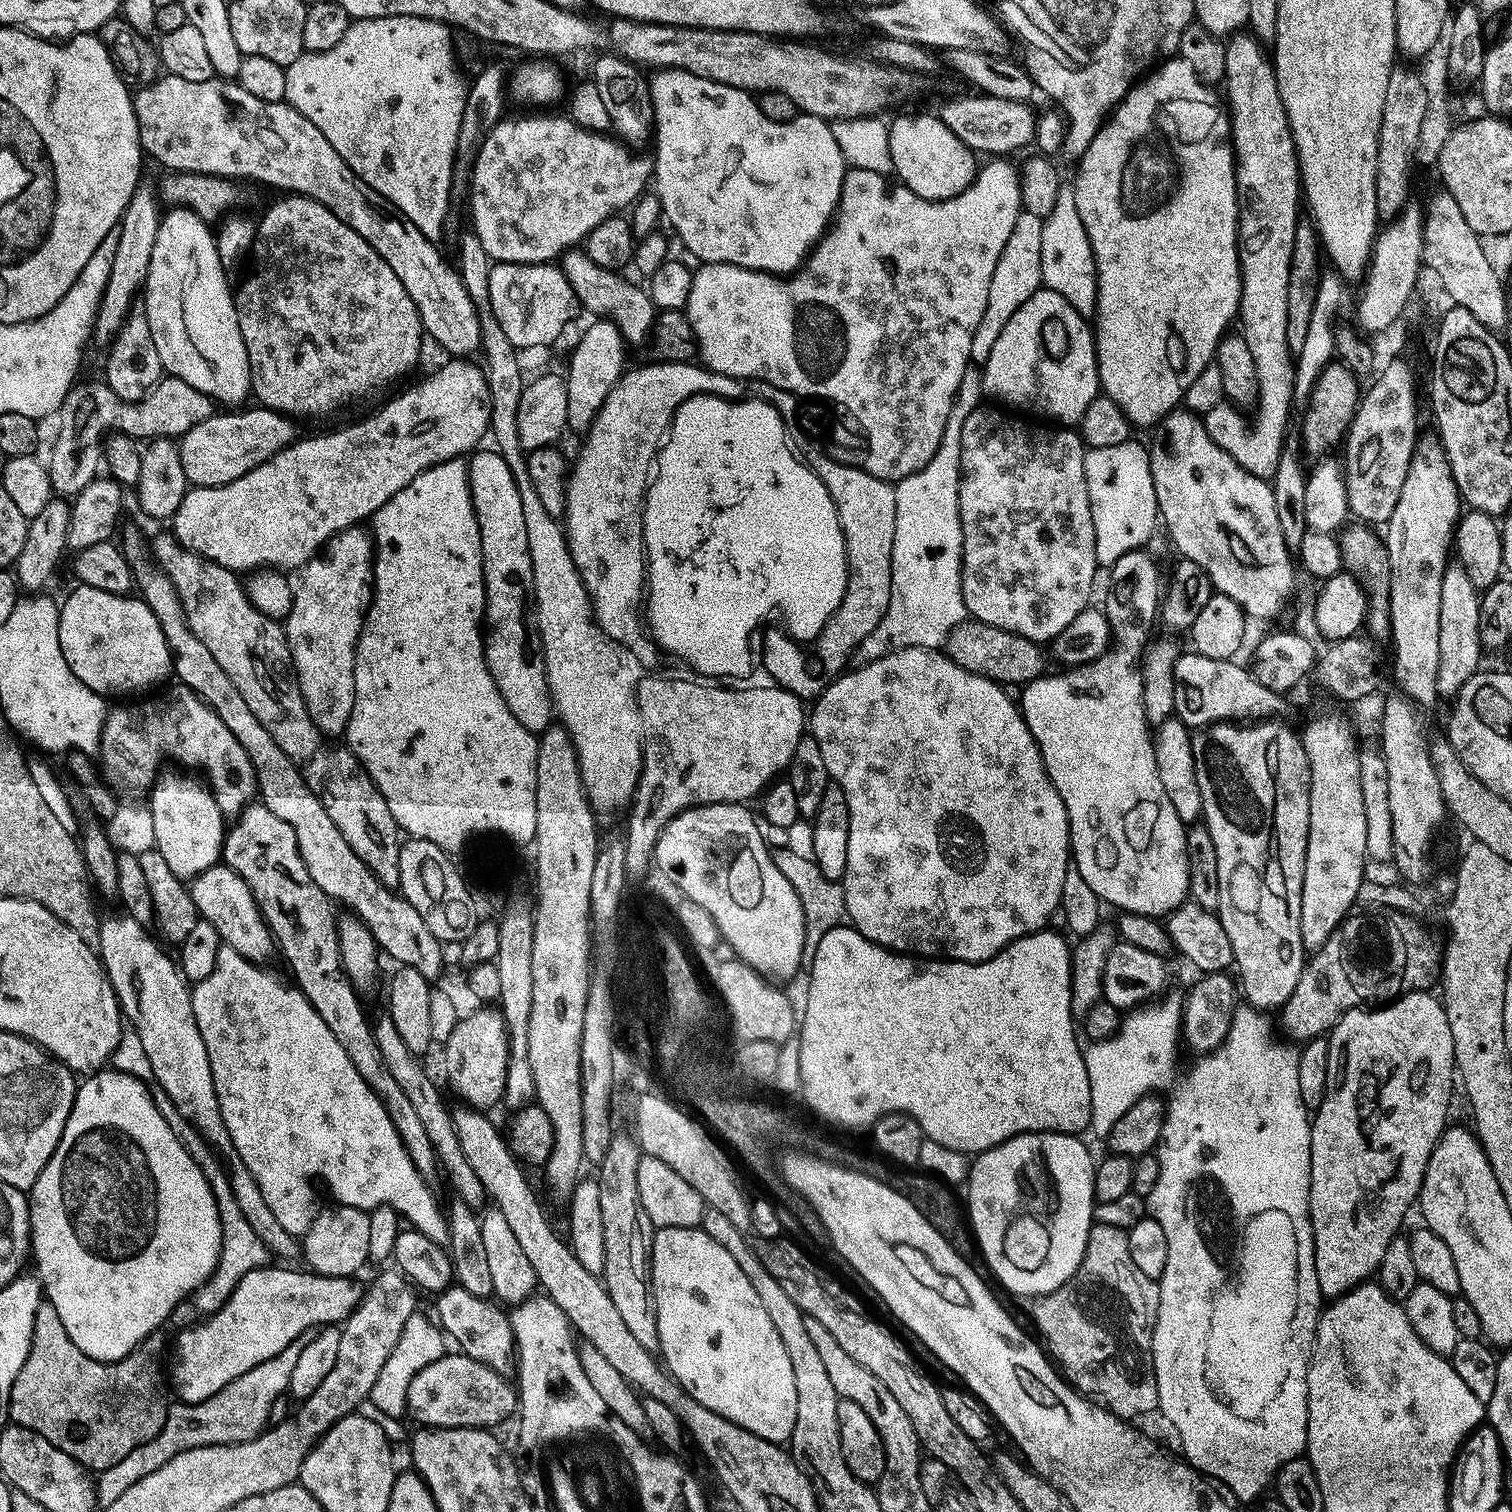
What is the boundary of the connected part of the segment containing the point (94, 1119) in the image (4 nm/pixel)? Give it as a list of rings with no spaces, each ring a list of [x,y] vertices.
[[[101,1070],[95,1074],[89,1075],[88,1080],[79,1085],[76,1093],[76,1105],[74,1110],[70,1114],[70,1122],[66,1126],[64,1131],[64,1137],[62,1142],[58,1146],[58,1150],[54,1154],[54,1158],[50,1158],[50,1162],[46,1166],[46,1170],[39,1176],[38,1182],[32,1187],[30,1193],[30,1205],[31,1210],[31,1226],[32,1226],[32,1243],[31,1253],[34,1257],[34,1264],[36,1260],[36,1268],[38,1271],[38,1279],[42,1285],[43,1295],[46,1297],[47,1303],[54,1306],[54,1310],[58,1310],[58,1315],[62,1317],[62,1326],[66,1330],[66,1334],[70,1334],[70,1338],[74,1342],[74,1346],[78,1346],[78,1350],[82,1350],[82,1354],[86,1354],[91,1360],[96,1360],[100,1364],[116,1364],[119,1360],[125,1360],[126,1357],[141,1347],[172,1315],[176,1312],[176,1307],[183,1302],[184,1299],[195,1297],[196,1293],[200,1291],[202,1287],[207,1283],[211,1276],[215,1273],[216,1268],[219,1266],[219,1258],[223,1250],[223,1224],[220,1221],[219,1204],[216,1201],[215,1192],[212,1189],[212,1184],[207,1178],[207,1174],[204,1172],[201,1161],[196,1161],[191,1156],[192,1152],[183,1139],[178,1135],[177,1129],[173,1127],[173,1121],[166,1118],[160,1113],[158,1105],[152,1101],[152,1096],[148,1093],[148,1088],[143,1084],[141,1077],[136,1074],[129,1074],[127,1072],[117,1072],[115,1070]]]

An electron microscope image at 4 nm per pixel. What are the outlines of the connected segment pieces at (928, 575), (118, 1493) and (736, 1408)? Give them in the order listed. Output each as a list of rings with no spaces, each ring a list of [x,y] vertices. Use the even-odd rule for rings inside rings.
[[[976,367],[969,372],[967,369],[961,375],[960,393],[956,396],[942,446],[938,454],[934,454],[934,462],[895,485],[898,522],[894,534],[892,597],[882,622],[863,641],[862,652],[864,648],[869,661],[907,648],[943,649],[951,641],[956,627],[965,623],[968,608],[962,594],[964,535],[960,517],[962,430],[966,418],[981,407],[980,396],[984,395],[981,369]]]
[[[292,1344],[284,1353],[226,1386],[212,1400],[196,1407],[173,1407],[167,1428],[151,1444],[145,1444],[143,1448],[130,1454],[130,1458],[123,1459],[99,1475],[96,1482],[99,1505],[104,1508],[113,1505],[131,1486],[137,1485],[155,1470],[169,1464],[180,1452],[186,1452],[190,1448],[207,1448],[210,1444],[245,1444],[263,1436],[269,1427],[268,1419],[272,1416],[272,1407],[279,1402],[280,1395],[289,1391],[291,1375],[294,1374],[300,1352],[301,1345]]]
[[[661,1228],[655,1233],[650,1273],[650,1292],[654,1297],[654,1315],[661,1336],[660,1352],[663,1363],[673,1380],[677,1380],[702,1406],[714,1410],[722,1418],[732,1424],[750,1430],[758,1438],[771,1444],[787,1445],[794,1434],[794,1426],[798,1422],[798,1386],[794,1386],[794,1366],[790,1366],[790,1354],[786,1354],[786,1346],[782,1346],[782,1338],[778,1338],[778,1330],[774,1330],[774,1322],[770,1322],[770,1314],[766,1314],[766,1306],[762,1306],[762,1298],[758,1298],[758,1290],[746,1278],[742,1266],[734,1262],[730,1250],[718,1246],[714,1238],[710,1238],[700,1228]]]

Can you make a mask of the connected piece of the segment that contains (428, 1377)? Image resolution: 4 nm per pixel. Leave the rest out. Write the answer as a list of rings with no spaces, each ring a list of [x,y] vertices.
[[[467,1358],[460,1360],[440,1359],[422,1370],[413,1380],[408,1394],[408,1412],[421,1420],[421,1425],[429,1428],[451,1428],[452,1400],[460,1408],[472,1408],[467,1423],[481,1430],[495,1429],[500,1415],[515,1417],[518,1412],[518,1392],[515,1387],[507,1384],[507,1379],[498,1378],[493,1368],[479,1364]]]

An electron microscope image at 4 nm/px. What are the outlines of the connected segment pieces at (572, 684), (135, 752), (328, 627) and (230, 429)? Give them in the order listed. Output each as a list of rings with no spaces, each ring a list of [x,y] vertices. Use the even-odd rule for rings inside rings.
[[[468,230],[460,238],[460,266],[458,270],[468,290],[468,294],[477,308],[481,322],[482,352],[486,354],[487,391],[492,400],[492,418],[490,417],[490,432],[494,438],[496,450],[503,461],[510,468],[517,483],[518,492],[522,499],[523,514],[525,515],[527,541],[530,545],[531,565],[534,571],[532,590],[534,593],[534,615],[536,626],[540,634],[540,647],[544,650],[544,665],[548,671],[548,681],[552,691],[552,703],[559,723],[572,736],[572,741],[578,754],[580,773],[584,790],[588,793],[588,801],[592,803],[592,810],[597,817],[612,816],[633,803],[640,786],[640,778],[646,772],[646,757],[644,755],[644,715],[640,712],[640,693],[637,677],[632,677],[628,664],[623,660],[621,649],[608,639],[596,622],[593,615],[592,599],[588,595],[586,586],[581,581],[574,566],[572,552],[569,550],[568,539],[561,523],[546,510],[534,487],[534,480],[530,476],[527,453],[521,446],[518,437],[518,409],[522,394],[526,387],[526,380],[522,378],[522,366],[518,356],[519,351],[508,340],[504,330],[492,308],[490,300],[490,280],[493,269],[492,261],[487,256],[477,231]]]
[[[175,687],[169,692],[162,693],[161,696],[154,697],[153,700],[144,700],[141,704],[130,705],[129,708],[113,707],[109,711],[98,751],[99,759],[104,759],[103,771],[105,773],[108,771],[112,776],[124,776],[125,782],[133,784],[136,788],[142,787],[143,784],[152,786],[157,783],[161,775],[160,763],[169,756],[170,759],[177,760],[178,763],[185,764],[188,768],[201,768],[208,775],[207,787],[216,797],[217,804],[221,807],[225,817],[239,817],[240,813],[258,796],[254,762],[250,762],[250,754],[246,754],[242,742],[234,738],[230,728],[207,701],[188,687]]]
[[[357,526],[338,534],[324,545],[316,559],[303,569],[299,584],[293,593],[292,610],[285,623],[288,645],[292,654],[297,680],[304,701],[315,725],[325,737],[340,737],[347,731],[356,698],[355,662],[359,656],[360,639],[368,610],[374,599],[376,569],[374,567],[374,541],[363,527]]]
[[[256,406],[253,412],[241,416],[213,414],[202,426],[194,426],[179,441],[182,468],[192,488],[211,490],[238,482],[258,466],[274,459],[298,439],[296,428],[287,420],[285,413],[268,406]]]

